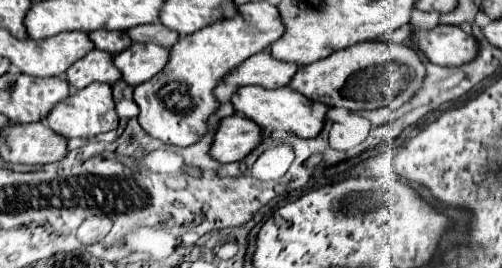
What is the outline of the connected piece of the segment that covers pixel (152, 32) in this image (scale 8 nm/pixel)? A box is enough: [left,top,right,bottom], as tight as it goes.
[127,23,179,49]

